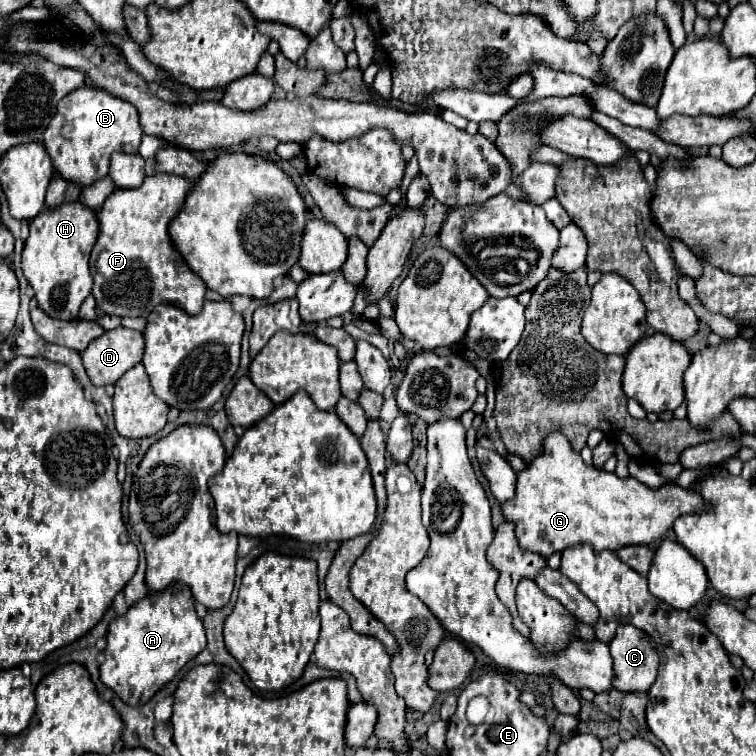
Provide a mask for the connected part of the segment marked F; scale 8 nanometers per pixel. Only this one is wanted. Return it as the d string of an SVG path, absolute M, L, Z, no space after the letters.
M155 174L147 176L141 188L137 190L123 190L117 188L111 192L111 196L105 200L99 216L99 238L91 252L91 276L95 280L93 284L93 296L97 300L97 306L105 314L115 314L119 318L133 318L133 316L147 316L157 304L169 302L179 308L183 308L187 314L199 314L203 310L205 292L207 286L203 280L189 268L183 268L175 262L177 250L169 238L169 222L179 214L183 208L187 194L191 192L193 182L181 176L171 174Z

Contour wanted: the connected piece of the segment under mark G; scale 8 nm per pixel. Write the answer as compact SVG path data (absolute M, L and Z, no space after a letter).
M551 434L543 440L543 454L535 458L523 472L517 472L517 494L515 500L505 502L503 514L505 520L515 522L517 526L517 542L519 548L537 552L541 556L551 556L553 552L563 552L571 544L591 544L595 552L613 550L617 552L623 546L631 544L647 544L659 542L665 538L667 530L673 528L675 518L683 514L701 514L707 510L707 502L701 498L697 490L681 488L677 484L663 484L659 488L651 488L639 482L633 476L619 478L617 474L609 474L601 468L585 466L581 456L571 450L569 440L563 434Z

